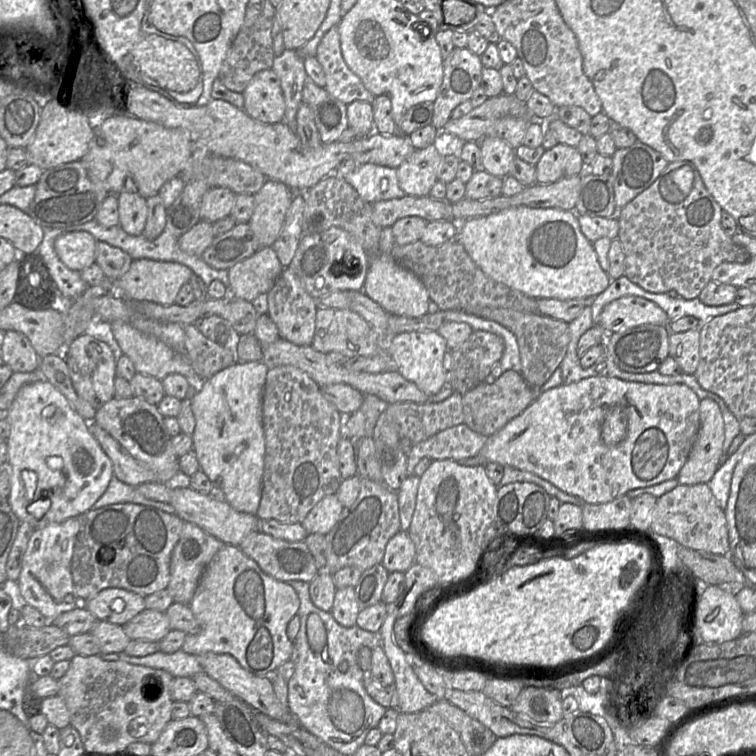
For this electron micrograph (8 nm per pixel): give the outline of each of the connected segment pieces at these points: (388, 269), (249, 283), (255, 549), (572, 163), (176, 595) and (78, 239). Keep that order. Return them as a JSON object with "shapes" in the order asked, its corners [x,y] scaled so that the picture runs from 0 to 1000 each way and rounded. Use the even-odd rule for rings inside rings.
{"shapes":[[[[517,300],[505,303],[500,337],[489,343],[481,388],[501,402],[513,415],[541,421],[558,419],[566,415],[567,390],[558,372],[542,357],[530,352],[519,339],[522,315]]],[[[361,327],[344,328],[302,356],[303,390],[332,399],[358,384],[374,356]]],[[[345,702],[329,706],[315,722],[349,758],[376,770],[411,770],[421,759],[417,741],[402,716],[381,717]]],[[[738,189],[721,198],[709,222],[709,242],[730,243],[741,237],[769,231],[775,226],[763,194]]],[[[243,690],[225,742],[221,780],[230,796],[251,799],[271,751],[296,721],[261,694]]],[[[94,306],[78,311],[71,319],[78,343],[94,357],[114,356],[127,341],[127,316],[114,306]]]]}

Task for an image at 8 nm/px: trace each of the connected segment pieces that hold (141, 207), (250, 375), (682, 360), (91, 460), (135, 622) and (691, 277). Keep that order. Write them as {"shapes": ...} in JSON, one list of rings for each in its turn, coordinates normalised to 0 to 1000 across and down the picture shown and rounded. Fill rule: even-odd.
{"shapes":[[[[163,251],[155,258],[157,296],[161,303],[176,312],[189,308],[194,290],[194,263],[183,254]]],[[[347,478],[317,479],[287,492],[270,503],[254,526],[254,544],[259,562],[254,575],[255,595],[276,635],[296,652],[300,665],[316,677],[339,681],[347,652],[351,607],[351,577],[347,528],[354,485]]],[[[915,435],[885,443],[885,472],[889,472],[906,495],[918,495],[926,474],[926,437]]],[[[60,501],[29,511],[5,548],[12,560],[8,618],[15,627],[15,649],[9,660],[25,689],[37,690],[48,701],[118,676],[151,630],[148,610],[120,573],[119,558],[106,550],[90,528]]],[[[190,806],[161,831],[172,847],[197,849],[212,849],[226,833],[220,811],[201,806]]],[[[910,212],[884,214],[884,218],[857,249],[845,255],[816,280],[816,290],[819,292],[819,307],[816,316],[819,316],[819,319],[823,321],[827,336],[825,365],[852,384],[862,388],[886,388],[886,385],[893,385],[896,392],[903,396],[922,394],[934,376],[942,370],[942,360],[951,349],[956,347],[984,348],[992,341],[989,331],[985,327],[971,321],[968,315],[959,308],[954,298],[954,280],[955,274],[934,250],[925,226],[917,216]]]]}

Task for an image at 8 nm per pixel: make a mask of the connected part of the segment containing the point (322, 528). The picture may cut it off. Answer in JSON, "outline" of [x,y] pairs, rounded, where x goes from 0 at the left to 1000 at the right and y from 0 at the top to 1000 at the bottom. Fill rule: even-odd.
{"outline":[[[444,653],[430,656],[410,675],[399,694],[407,706],[431,708],[448,688],[454,672]]]}

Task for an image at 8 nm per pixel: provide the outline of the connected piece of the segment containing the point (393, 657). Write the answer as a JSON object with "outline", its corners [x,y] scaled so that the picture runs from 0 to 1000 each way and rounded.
{"outline":[[[522,796],[512,800],[512,815],[503,831],[504,854],[513,870],[521,893],[525,915],[525,939],[528,943],[549,943],[562,939],[577,929],[556,902],[545,880],[537,872],[537,864],[529,858],[520,844],[520,828],[525,819]]]}

